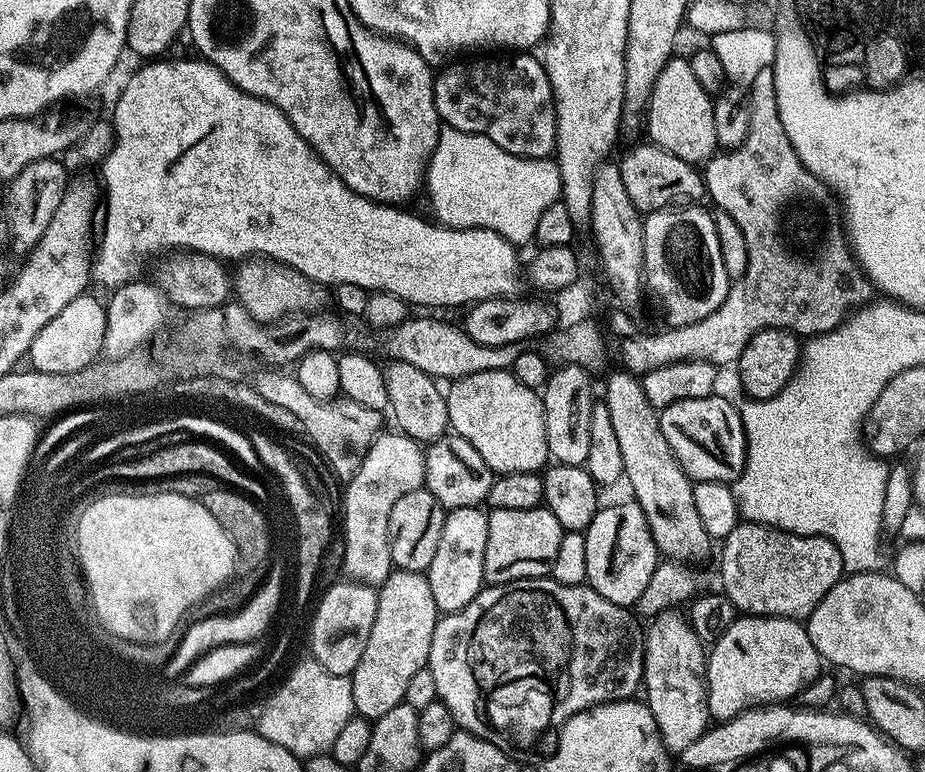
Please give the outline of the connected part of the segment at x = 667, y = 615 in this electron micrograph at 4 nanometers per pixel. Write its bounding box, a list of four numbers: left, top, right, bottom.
[642,611,710,754]

